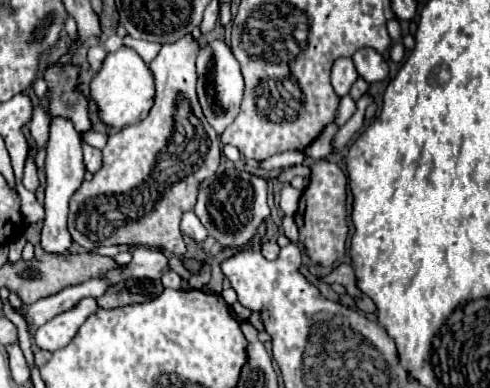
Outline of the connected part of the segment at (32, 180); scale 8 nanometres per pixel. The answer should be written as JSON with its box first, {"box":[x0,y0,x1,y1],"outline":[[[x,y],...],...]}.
{"box":[21,150,39,192],"outline":[[[35,150],[29,152],[27,166],[25,166],[25,170],[23,170],[23,180],[21,180],[21,184],[23,184],[27,190],[31,190],[31,192],[35,192],[35,188],[37,188],[37,184],[39,184],[39,176],[37,176],[37,168],[35,168],[33,154],[35,154]]]}

